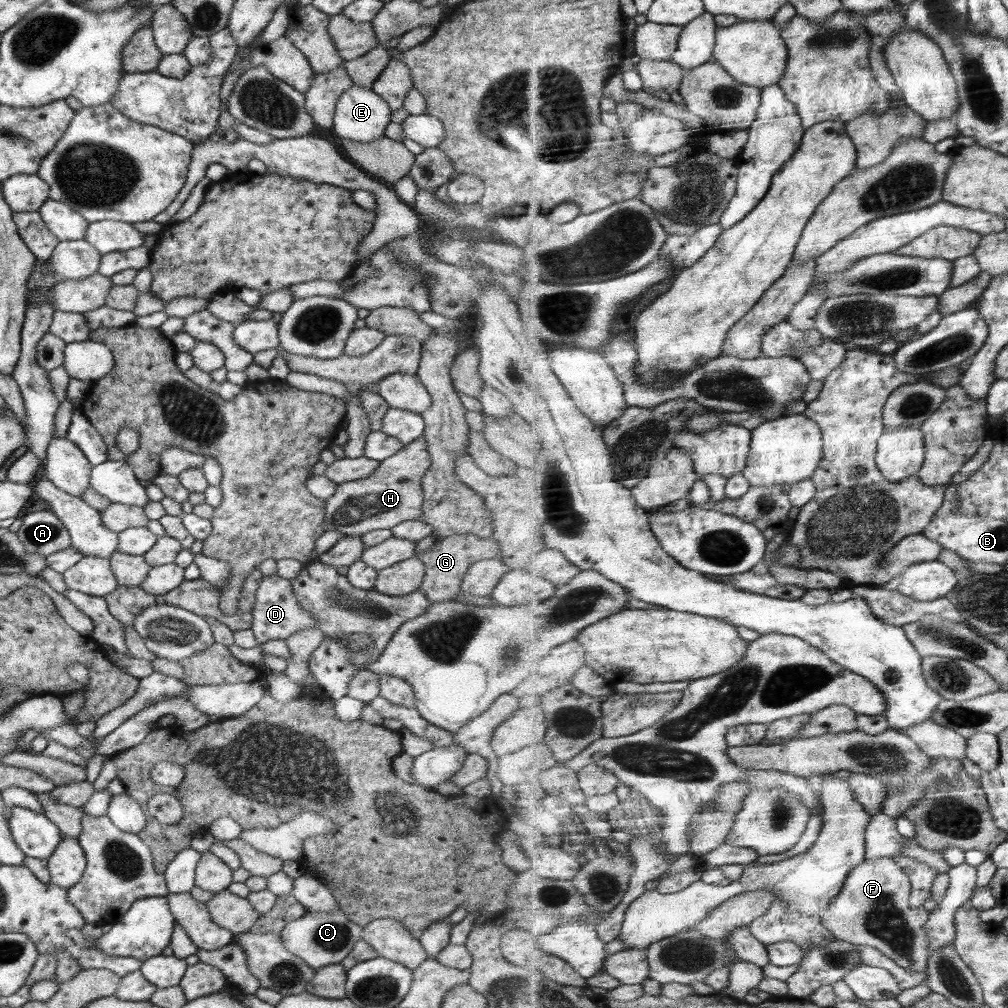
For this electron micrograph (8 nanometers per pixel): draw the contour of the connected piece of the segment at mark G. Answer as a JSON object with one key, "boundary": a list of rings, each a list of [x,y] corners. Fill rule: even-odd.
{"boundary":[[[453,534],[446,538],[436,538],[435,543],[420,556],[425,566],[420,590],[426,593],[426,598],[431,603],[455,600],[461,593],[463,576],[470,565],[497,556],[499,556],[499,544],[494,537],[478,538],[475,534]]]}

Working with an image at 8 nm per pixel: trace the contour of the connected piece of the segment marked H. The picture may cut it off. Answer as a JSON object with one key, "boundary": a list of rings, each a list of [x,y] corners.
{"boundary":[[[420,436],[412,443],[405,444],[397,454],[380,461],[378,468],[370,476],[338,484],[335,493],[325,500],[325,530],[338,531],[342,536],[361,537],[371,530],[391,529],[404,521],[419,519],[423,507],[423,490],[420,482],[424,473],[430,469],[430,460],[427,442]]]}

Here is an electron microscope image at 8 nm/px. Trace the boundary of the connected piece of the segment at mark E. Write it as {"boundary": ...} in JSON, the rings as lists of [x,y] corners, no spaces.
{"boundary":[[[353,84],[336,103],[333,130],[339,138],[373,142],[385,134],[390,115],[390,107],[381,96]]]}

